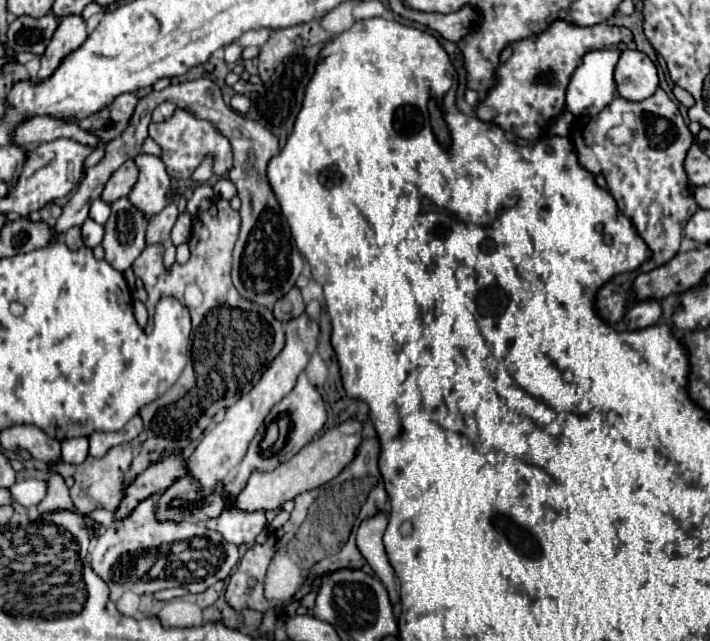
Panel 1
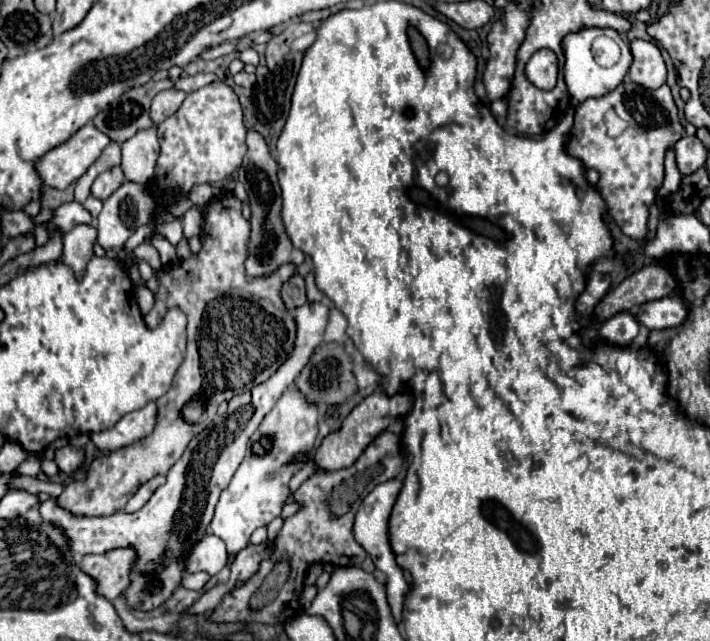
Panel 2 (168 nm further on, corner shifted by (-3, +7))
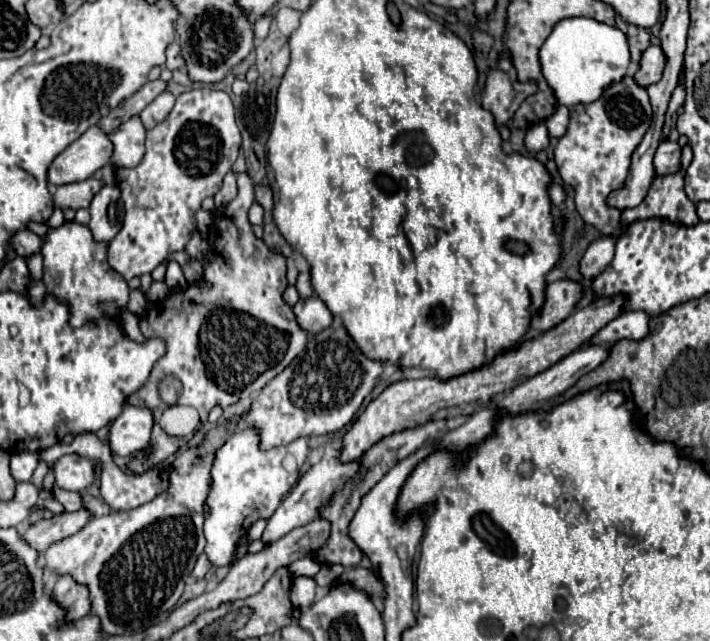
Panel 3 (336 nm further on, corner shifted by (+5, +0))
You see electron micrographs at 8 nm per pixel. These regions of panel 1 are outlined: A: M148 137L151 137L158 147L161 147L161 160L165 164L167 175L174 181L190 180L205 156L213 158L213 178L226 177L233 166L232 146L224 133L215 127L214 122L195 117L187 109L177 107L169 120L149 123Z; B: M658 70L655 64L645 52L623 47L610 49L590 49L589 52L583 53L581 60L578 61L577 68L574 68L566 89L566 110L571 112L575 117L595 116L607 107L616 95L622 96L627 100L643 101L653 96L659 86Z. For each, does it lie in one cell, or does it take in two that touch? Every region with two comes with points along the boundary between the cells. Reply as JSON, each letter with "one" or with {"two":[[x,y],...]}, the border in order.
{"A":"one","B":{"two":[[620,50],[618,61],[613,70],[618,94]]}}

